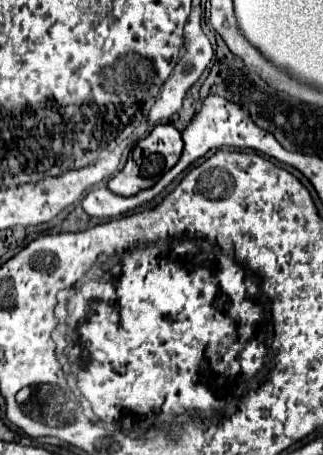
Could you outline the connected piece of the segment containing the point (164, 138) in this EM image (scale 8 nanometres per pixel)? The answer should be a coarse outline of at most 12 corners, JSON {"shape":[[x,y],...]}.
{"shape":[[169,124],[139,140],[139,160],[107,182],[117,196],[155,186],[177,164],[183,140]]}

